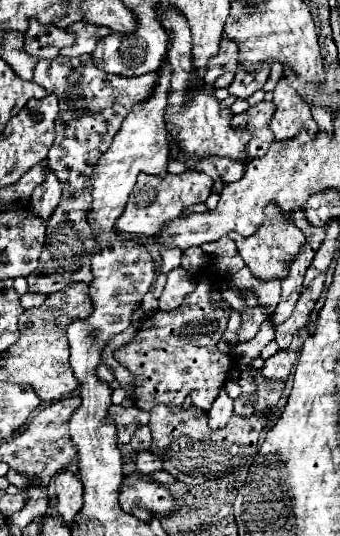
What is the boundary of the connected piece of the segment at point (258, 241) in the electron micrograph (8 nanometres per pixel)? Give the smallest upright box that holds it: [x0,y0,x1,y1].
[229,206,307,280]

